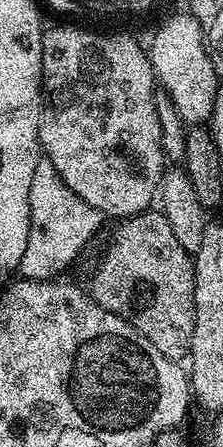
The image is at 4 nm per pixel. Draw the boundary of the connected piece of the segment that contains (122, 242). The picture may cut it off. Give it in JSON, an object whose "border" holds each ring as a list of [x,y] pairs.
{"border":[[[145,211],[119,222],[116,234],[92,277],[90,292],[106,311],[130,323],[164,357],[180,363],[189,356],[194,335],[193,254],[178,243],[160,211]]]}

